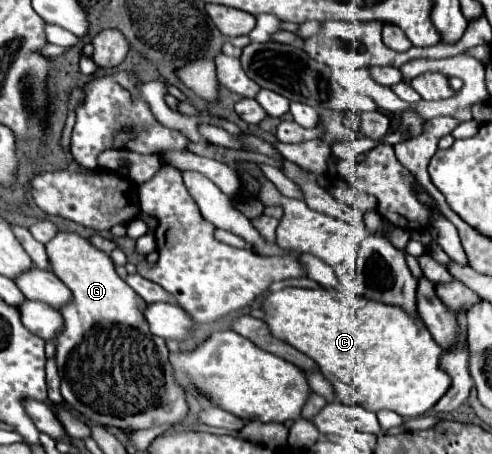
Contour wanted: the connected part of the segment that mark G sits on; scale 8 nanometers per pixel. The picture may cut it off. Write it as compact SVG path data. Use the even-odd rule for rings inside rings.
M58 231L56 237L46 243L46 255L54 275L72 291L72 301L60 307L64 327L56 335L56 363L64 401L90 421L100 421L102 425L134 429L148 429L162 423L178 425L188 413L186 393L174 383L164 339L150 333L142 315L146 303L118 277L112 259L74 231Z

